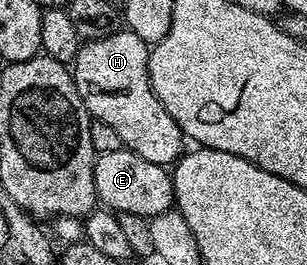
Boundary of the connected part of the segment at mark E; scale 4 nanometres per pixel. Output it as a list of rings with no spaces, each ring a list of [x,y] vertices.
[[[125,148],[95,157],[94,183],[99,203],[118,214],[135,214],[149,220],[157,214],[166,213],[174,202],[171,171]]]

